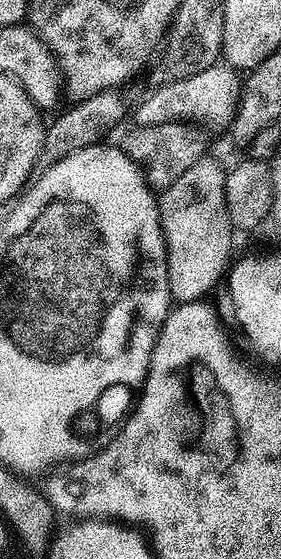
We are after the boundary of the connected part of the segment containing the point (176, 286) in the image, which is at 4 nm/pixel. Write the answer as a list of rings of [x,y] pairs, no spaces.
[[[203,155],[188,166],[172,185],[162,190],[161,196],[158,198],[157,229],[161,234],[161,244],[165,250],[165,262],[167,261],[165,288],[170,291],[172,302],[186,303],[204,300],[208,296],[206,293],[222,277],[224,280],[225,274],[228,272],[229,262],[232,260],[231,236],[233,236],[233,230],[230,221],[227,220],[224,191],[224,166],[219,166],[217,162],[210,161],[207,155]]]

